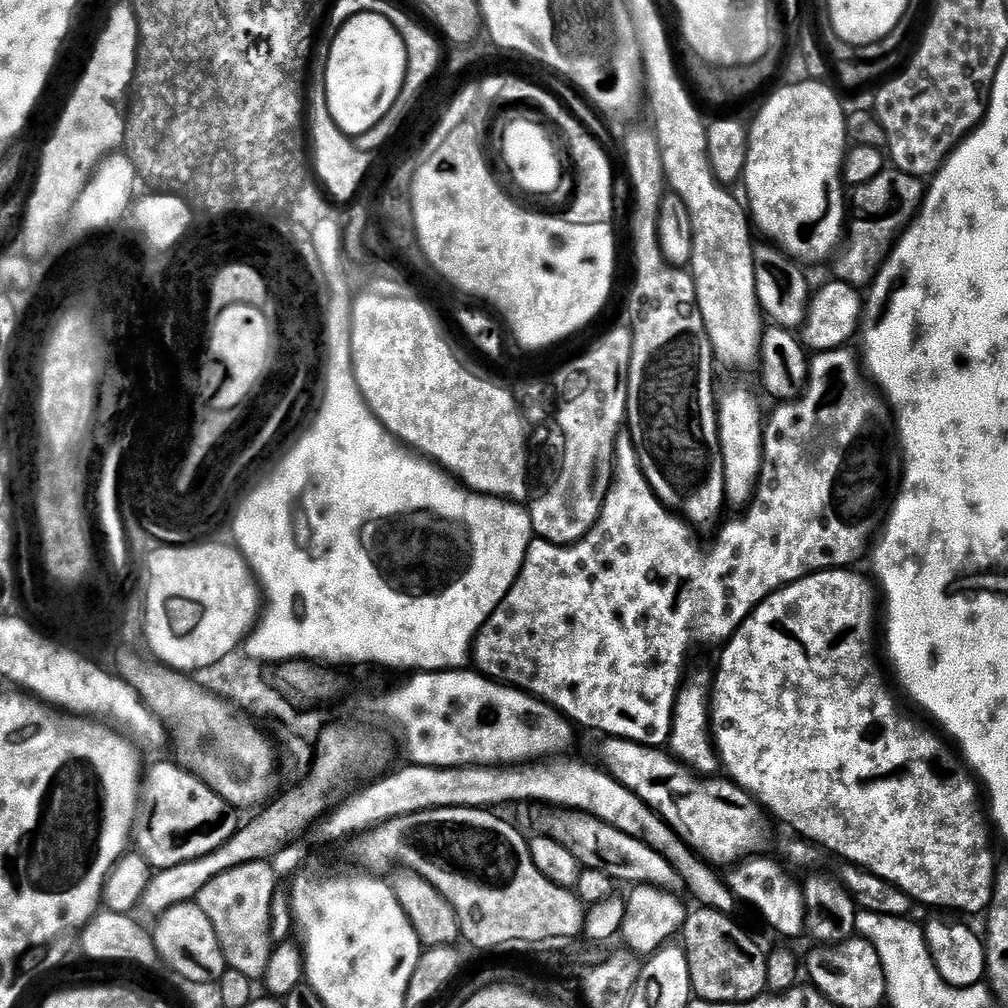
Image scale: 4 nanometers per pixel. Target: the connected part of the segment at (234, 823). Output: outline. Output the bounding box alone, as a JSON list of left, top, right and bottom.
[134,764,242,870]

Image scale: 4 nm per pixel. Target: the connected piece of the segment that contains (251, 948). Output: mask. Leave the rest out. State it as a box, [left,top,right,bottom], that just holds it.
[194,860,278,982]

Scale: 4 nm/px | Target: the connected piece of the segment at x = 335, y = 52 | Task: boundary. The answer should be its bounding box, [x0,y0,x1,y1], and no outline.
[324,12,407,138]

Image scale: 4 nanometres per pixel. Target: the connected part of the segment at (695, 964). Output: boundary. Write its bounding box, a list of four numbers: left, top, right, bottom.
[682,906,768,1006]

